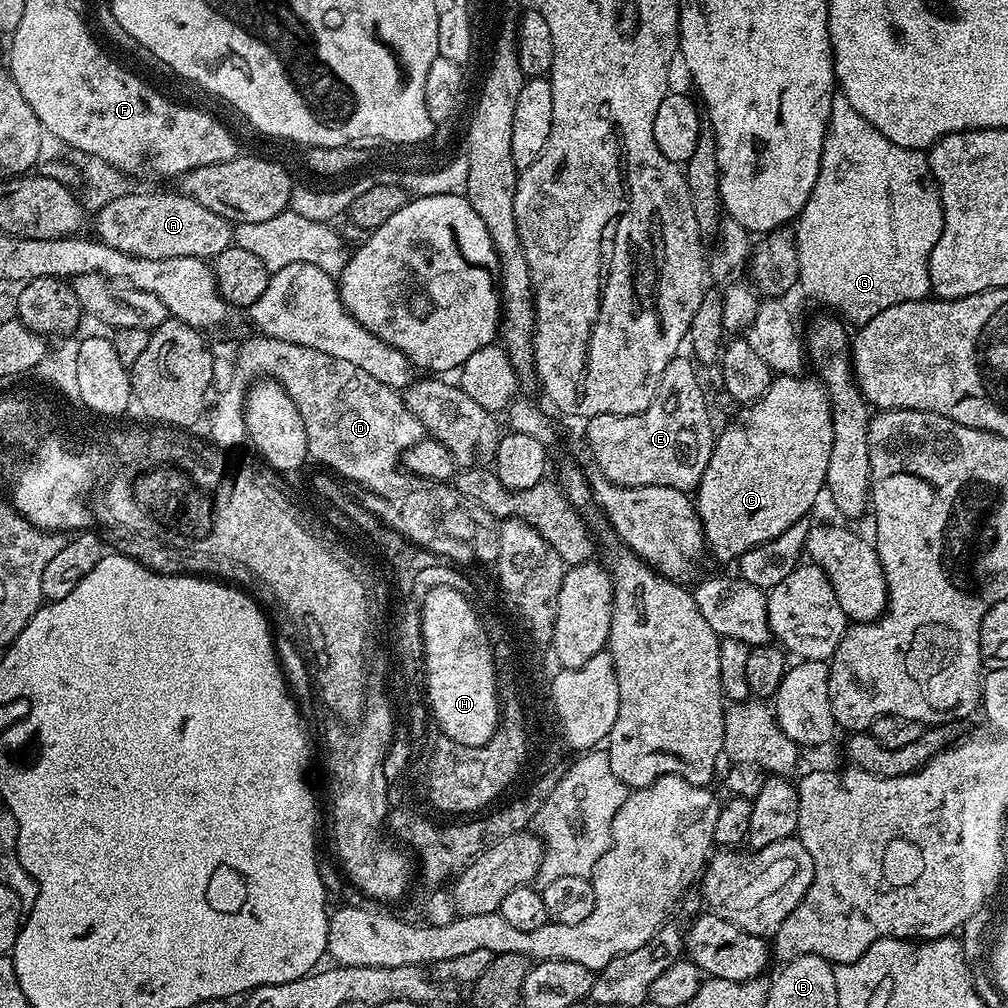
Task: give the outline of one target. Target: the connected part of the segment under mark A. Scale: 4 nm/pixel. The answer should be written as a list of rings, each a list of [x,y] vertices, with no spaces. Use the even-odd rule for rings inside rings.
[[[133,190],[124,196],[115,196],[101,208],[95,209],[96,232],[95,239],[101,240],[114,250],[122,250],[138,258],[198,258],[205,262],[211,261],[222,250],[233,247],[233,225],[226,218],[214,214],[214,210],[206,210],[202,202],[189,196],[183,196],[180,191],[172,192],[139,192]]]

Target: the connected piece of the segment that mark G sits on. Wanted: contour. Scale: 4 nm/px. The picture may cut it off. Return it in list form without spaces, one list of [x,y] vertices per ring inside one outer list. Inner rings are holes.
[[[842,94],[833,96],[828,129],[822,146],[822,162],[818,166],[818,182],[814,182],[814,190],[810,190],[810,198],[806,198],[806,206],[801,210],[794,224],[796,249],[798,250],[798,274],[800,275],[799,287],[801,289],[804,287],[806,295],[813,296],[814,299],[821,300],[822,303],[829,304],[832,308],[837,308],[837,310],[832,310],[839,313],[845,321],[853,320],[853,325],[856,326],[864,324],[870,318],[874,318],[874,314],[882,314],[882,310],[890,310],[890,306],[898,306],[898,302],[922,300],[932,292],[928,263],[943,229],[944,207],[940,201],[940,192],[936,189],[936,180],[932,177],[932,171],[928,165],[927,155],[923,151],[903,148],[890,142],[890,138],[886,138],[882,130],[870,126],[870,122],[866,122],[866,118],[862,118],[862,114],[858,114],[854,106],[850,106],[846,97]]]

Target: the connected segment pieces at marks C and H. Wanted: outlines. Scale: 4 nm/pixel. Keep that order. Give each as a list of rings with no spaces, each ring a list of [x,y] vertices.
[[[797,374],[795,376],[777,375],[772,379],[770,386],[760,398],[755,400],[753,404],[743,405],[739,411],[740,413],[724,429],[719,429],[706,470],[702,474],[700,484],[697,485],[694,491],[695,508],[701,518],[701,526],[704,528],[707,551],[711,554],[713,552],[720,560],[732,560],[732,562],[739,561],[740,556],[746,554],[746,550],[750,550],[770,538],[778,538],[778,534],[782,534],[782,530],[790,530],[790,526],[794,526],[794,522],[803,520],[809,515],[807,512],[815,506],[820,492],[822,496],[826,488],[824,483],[826,466],[830,462],[830,446],[834,438],[832,407],[828,401],[828,392],[819,380],[808,374]]]
[[[439,591],[428,597],[428,612],[421,618],[424,635],[425,658],[424,674],[426,677],[426,704],[431,715],[436,715],[440,728],[447,739],[462,746],[482,746],[500,725],[500,702],[495,684],[495,659],[492,656],[493,645],[484,632],[481,618],[473,601],[460,600],[457,592]]]

